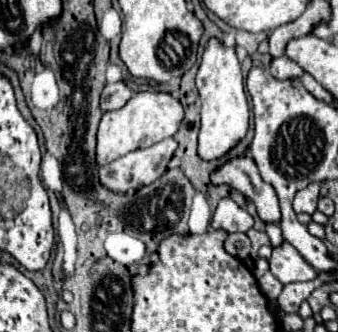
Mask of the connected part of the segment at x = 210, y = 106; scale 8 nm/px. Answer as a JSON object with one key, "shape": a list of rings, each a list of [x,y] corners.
{"shape":[[[212,38],[208,42],[208,48],[204,50],[202,64],[196,74],[196,86],[202,100],[202,112],[200,112],[202,128],[198,134],[198,156],[206,162],[212,162],[228,154],[248,132],[250,110],[236,50],[224,48],[222,42]]]}

